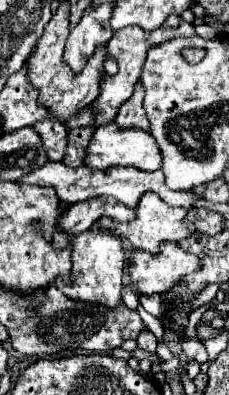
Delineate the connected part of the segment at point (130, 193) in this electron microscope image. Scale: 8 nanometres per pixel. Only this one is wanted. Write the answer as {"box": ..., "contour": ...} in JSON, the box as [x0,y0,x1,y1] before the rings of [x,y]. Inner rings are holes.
{"box":[18,161,198,209],"contour":[[[48,161],[42,167],[34,169],[32,173],[24,175],[18,183],[28,183],[28,185],[38,185],[38,187],[54,187],[56,195],[60,201],[64,203],[78,203],[78,201],[86,201],[92,197],[114,197],[118,199],[122,205],[134,209],[136,201],[146,193],[146,191],[156,191],[168,205],[178,205],[184,209],[194,207],[194,201],[198,199],[194,193],[188,191],[170,191],[164,185],[164,175],[160,171],[140,171],[140,169],[132,169],[132,167],[116,167],[116,169],[72,169],[66,167],[64,163],[56,163],[56,161]]]}

